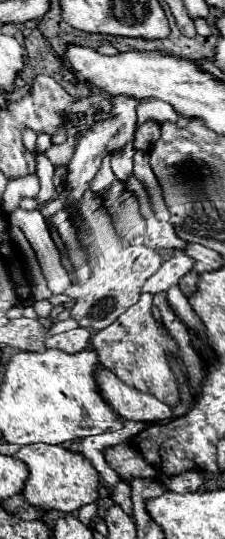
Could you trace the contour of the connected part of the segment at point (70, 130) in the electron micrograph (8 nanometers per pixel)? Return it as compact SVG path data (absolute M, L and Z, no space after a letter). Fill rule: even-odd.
M73 123L66 124L67 141L63 145L53 145L49 151L45 151L45 155L51 159L53 165L67 165L73 157L73 147L75 147L75 135L77 133L83 133L83 129L87 127L81 127L81 129L75 129Z

